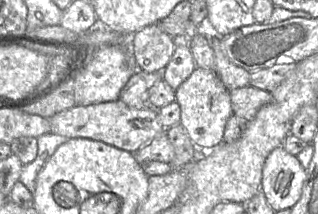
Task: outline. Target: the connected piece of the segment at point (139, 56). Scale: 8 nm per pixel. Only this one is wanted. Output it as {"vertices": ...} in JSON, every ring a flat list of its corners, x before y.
{"vertices":[[157,24,149,25,131,36,130,48,139,71,161,73,169,63,174,50,173,37]]}

